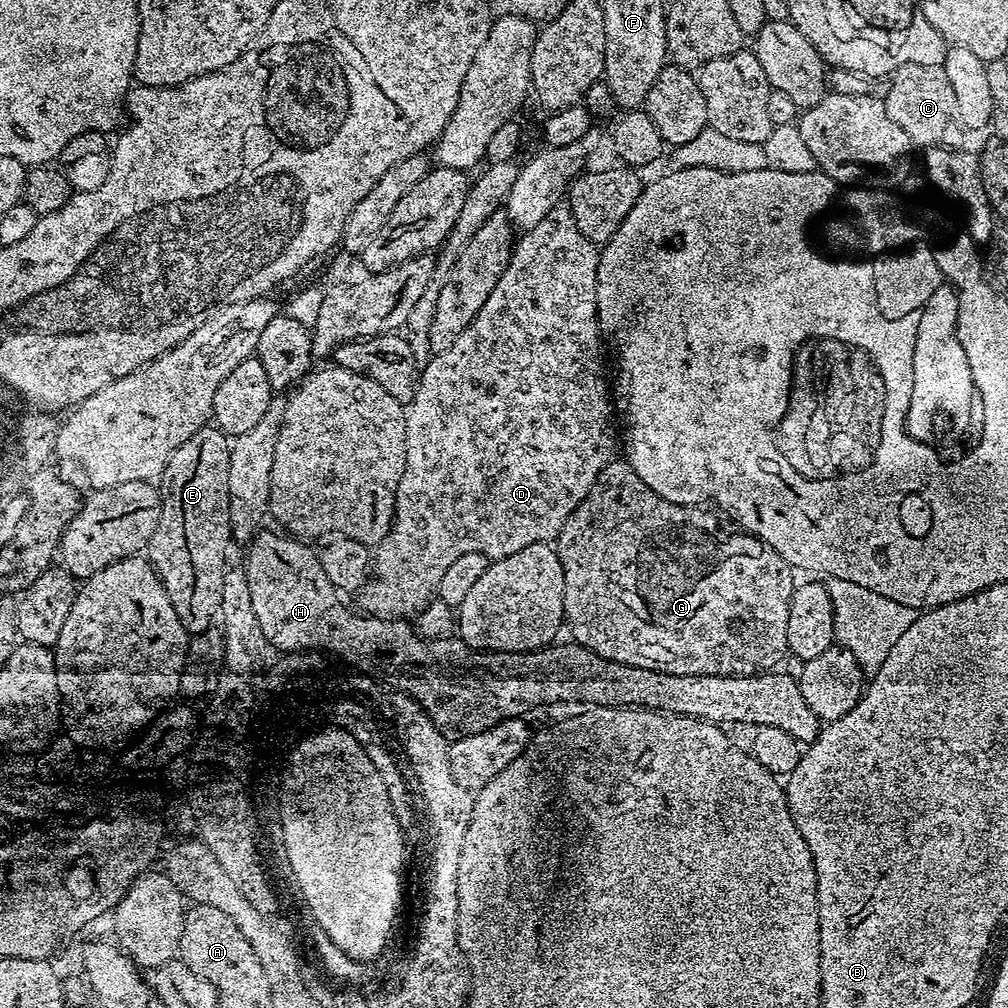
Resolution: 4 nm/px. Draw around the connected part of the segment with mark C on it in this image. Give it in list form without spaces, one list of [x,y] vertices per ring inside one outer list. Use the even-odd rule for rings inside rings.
[[[906,64],[891,74],[890,94],[884,98],[886,114],[906,130],[917,149],[951,148],[964,150],[969,147],[969,133],[962,122],[954,89],[946,79],[943,67]]]

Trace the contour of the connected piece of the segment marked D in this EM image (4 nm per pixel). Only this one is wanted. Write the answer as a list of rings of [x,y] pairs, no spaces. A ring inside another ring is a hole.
[[[561,206],[550,210],[534,230],[523,233],[515,241],[512,257],[508,259],[502,278],[490,290],[490,298],[478,310],[478,314],[458,334],[458,338],[444,352],[437,352],[423,365],[419,373],[416,396],[407,405],[406,415],[406,470],[402,482],[398,482],[396,495],[396,516],[392,528],[374,548],[374,578],[358,593],[359,611],[369,616],[385,618],[412,618],[432,603],[437,595],[442,578],[450,565],[462,554],[482,554],[489,561],[501,560],[526,546],[546,544],[559,536],[566,518],[590,494],[594,482],[618,458],[616,452],[616,420],[612,417],[612,396],[608,393],[608,376],[604,373],[604,352],[600,349],[602,329],[596,312],[596,279],[600,266],[600,252],[597,245],[578,230],[571,211]]]

